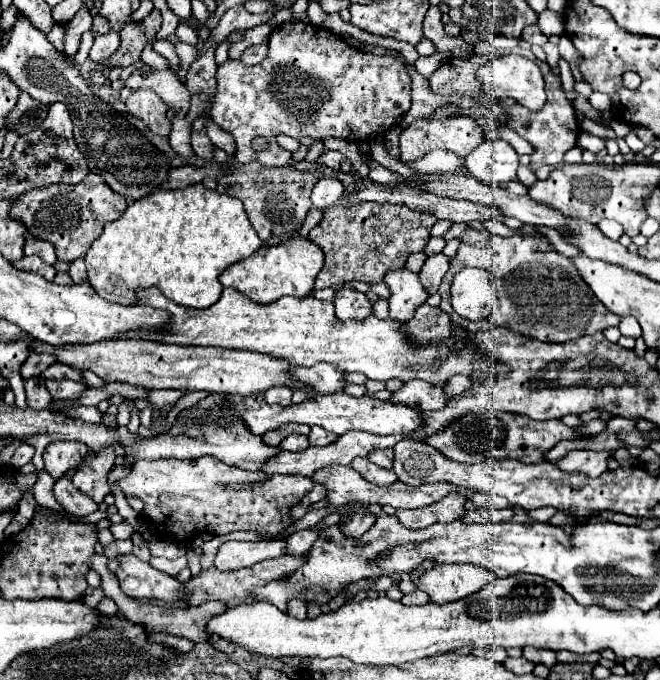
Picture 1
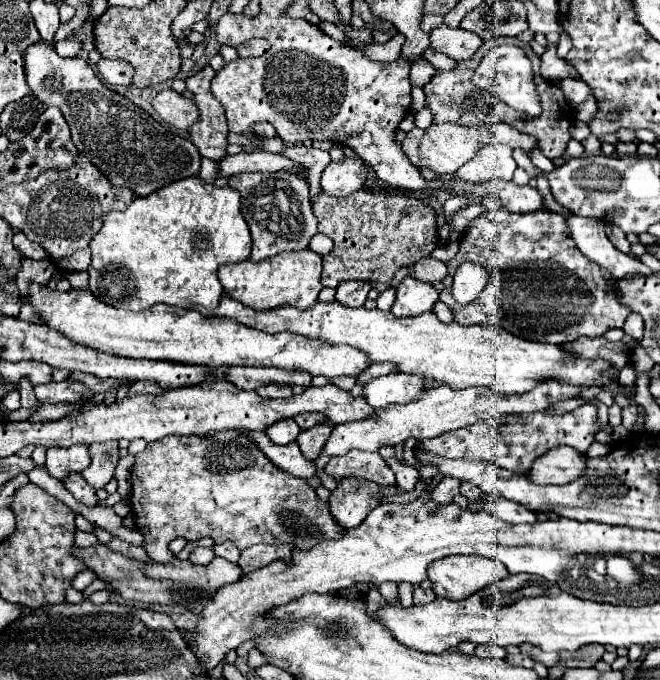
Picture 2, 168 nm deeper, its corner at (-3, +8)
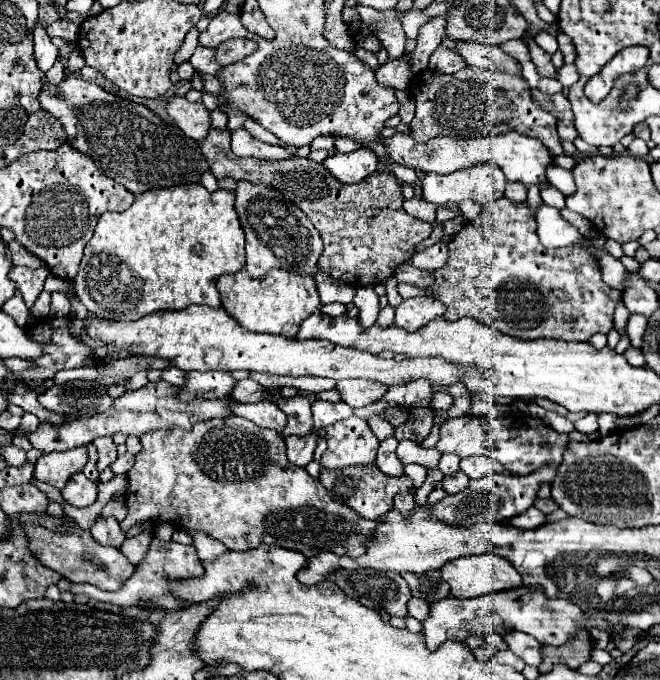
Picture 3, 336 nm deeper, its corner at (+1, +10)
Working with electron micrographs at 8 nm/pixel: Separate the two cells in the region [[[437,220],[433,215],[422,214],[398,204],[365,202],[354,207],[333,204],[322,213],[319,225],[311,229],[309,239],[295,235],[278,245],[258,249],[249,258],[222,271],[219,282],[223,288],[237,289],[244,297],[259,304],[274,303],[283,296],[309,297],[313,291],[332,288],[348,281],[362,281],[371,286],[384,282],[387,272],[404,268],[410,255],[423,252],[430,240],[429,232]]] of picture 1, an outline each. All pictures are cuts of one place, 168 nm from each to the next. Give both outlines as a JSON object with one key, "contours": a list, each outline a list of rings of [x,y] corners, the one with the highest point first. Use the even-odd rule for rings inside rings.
{"contours":[[[[375,202],[361,203],[360,206],[343,206],[333,204],[325,209],[319,225],[313,227],[309,232],[309,239],[318,245],[324,254],[324,264],[319,271],[315,283],[314,291],[335,287],[348,281],[362,281],[373,284],[384,282],[385,274],[389,271],[404,268],[407,258],[412,254],[423,252],[430,240],[431,228],[437,223],[437,218],[430,214],[422,214],[410,210],[398,204],[386,203],[384,205]]],[[[295,235],[272,247],[263,247],[219,275],[223,288],[237,289],[244,297],[259,304],[274,303],[283,296],[304,298],[313,294],[316,277],[324,264],[324,254],[310,239]]]]}

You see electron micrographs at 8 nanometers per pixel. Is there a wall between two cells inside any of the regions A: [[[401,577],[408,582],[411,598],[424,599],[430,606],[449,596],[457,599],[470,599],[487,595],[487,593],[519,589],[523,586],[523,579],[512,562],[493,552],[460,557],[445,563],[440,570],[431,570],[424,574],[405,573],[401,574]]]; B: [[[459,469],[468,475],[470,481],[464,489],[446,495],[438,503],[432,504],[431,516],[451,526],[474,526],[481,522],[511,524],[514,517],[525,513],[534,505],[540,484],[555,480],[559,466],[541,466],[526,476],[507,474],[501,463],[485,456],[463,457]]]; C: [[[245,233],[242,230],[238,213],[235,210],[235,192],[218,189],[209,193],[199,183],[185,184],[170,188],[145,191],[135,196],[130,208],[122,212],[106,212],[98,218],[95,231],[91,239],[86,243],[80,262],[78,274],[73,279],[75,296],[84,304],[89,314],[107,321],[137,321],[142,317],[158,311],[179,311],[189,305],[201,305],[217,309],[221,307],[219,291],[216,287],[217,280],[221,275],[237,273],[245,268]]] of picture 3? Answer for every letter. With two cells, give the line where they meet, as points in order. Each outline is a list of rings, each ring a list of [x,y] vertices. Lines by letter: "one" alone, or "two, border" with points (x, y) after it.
A: two, border (439, 570), (441, 578), (448, 586), (450, 595)
B: two, border (505, 473), (493, 473), (480, 478), (470, 479)
C: one

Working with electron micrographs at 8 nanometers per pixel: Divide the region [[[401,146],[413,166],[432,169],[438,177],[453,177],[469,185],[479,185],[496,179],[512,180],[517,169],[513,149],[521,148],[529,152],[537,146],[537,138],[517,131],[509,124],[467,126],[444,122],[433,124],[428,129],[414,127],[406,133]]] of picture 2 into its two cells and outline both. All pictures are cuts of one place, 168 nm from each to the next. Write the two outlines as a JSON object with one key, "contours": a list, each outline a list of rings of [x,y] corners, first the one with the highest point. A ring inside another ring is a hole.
{"contours":[[[[444,122],[433,124],[428,129],[414,127],[406,133],[401,146],[406,158],[413,166],[434,170],[438,177],[452,177],[460,167],[475,157],[480,147],[489,144],[503,144],[514,148],[521,148],[529,152],[537,146],[537,138],[531,134],[517,131],[509,124],[487,123],[467,126],[459,123]]],[[[489,144],[480,147],[475,157],[460,167],[452,177],[469,185],[479,185],[496,179],[512,180],[516,169],[513,150],[509,146]]]]}

